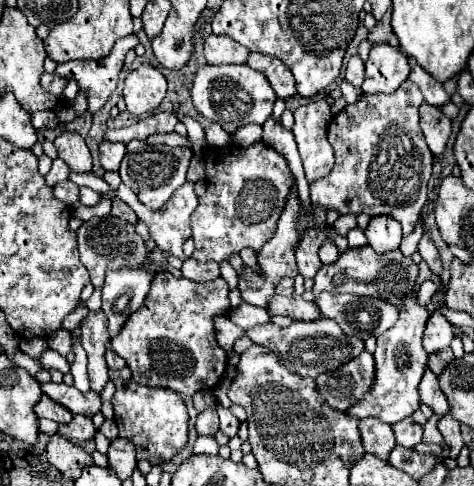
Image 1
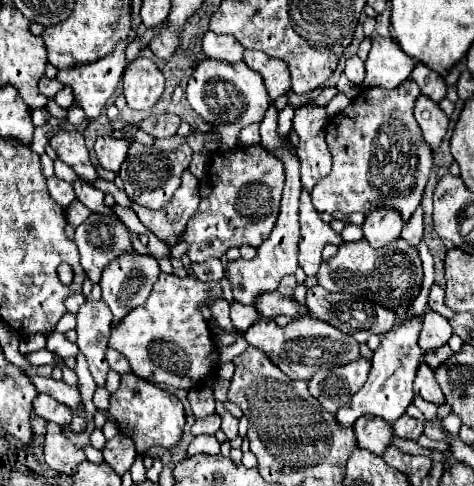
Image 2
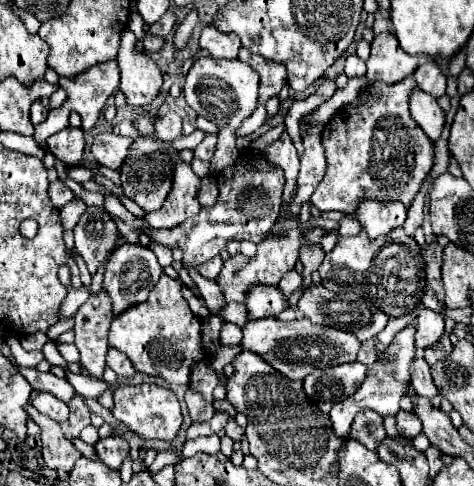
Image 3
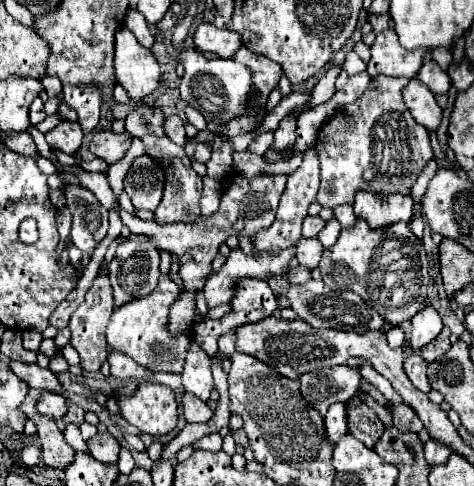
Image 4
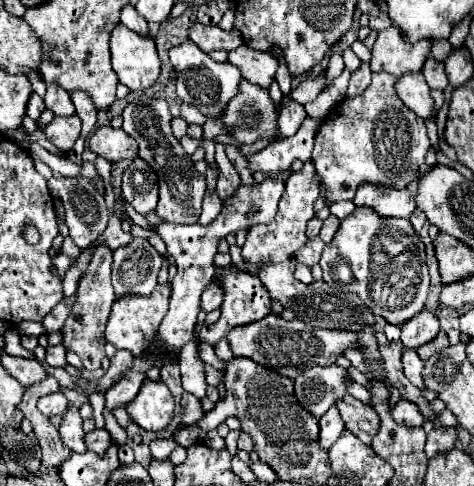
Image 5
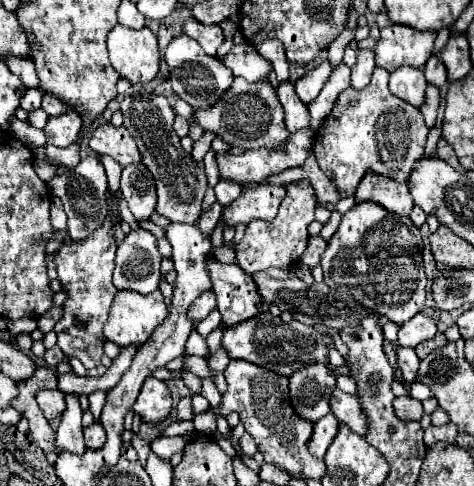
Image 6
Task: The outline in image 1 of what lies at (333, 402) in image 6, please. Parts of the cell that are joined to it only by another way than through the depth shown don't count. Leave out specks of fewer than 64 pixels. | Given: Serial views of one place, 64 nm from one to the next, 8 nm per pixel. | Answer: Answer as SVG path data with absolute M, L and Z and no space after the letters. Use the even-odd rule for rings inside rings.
M364 418L358 422L362 446L368 454L378 456L380 460L388 458L388 452L394 448L394 432L390 424L384 424L376 418Z

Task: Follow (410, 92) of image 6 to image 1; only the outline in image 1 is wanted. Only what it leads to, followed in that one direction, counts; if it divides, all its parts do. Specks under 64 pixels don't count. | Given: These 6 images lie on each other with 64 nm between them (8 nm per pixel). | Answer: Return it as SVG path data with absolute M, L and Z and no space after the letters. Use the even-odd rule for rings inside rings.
M424 102L420 106L420 128L432 154L442 154L450 136L450 118L444 116L440 108Z

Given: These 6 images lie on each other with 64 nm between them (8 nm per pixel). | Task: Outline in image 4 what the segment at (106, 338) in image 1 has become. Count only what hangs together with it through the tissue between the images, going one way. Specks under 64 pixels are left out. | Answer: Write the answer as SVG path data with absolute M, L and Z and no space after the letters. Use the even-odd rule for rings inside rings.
M100 266L98 276L94 278L90 290L86 292L84 302L74 310L74 314L70 316L70 324L68 324L68 328L70 328L70 346L74 346L76 352L80 354L82 368L86 372L100 370L102 362L107 360L107 341L104 330L108 326L112 310L114 310L114 296L112 296L112 286L110 286L110 280L108 280L108 268Z

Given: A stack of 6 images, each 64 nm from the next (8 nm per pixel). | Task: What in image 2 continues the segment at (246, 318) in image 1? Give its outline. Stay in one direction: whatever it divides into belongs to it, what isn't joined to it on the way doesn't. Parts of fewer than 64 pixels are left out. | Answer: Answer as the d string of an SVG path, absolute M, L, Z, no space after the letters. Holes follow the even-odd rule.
M232 302L232 306L230 306L230 318L232 318L232 322L236 326L240 326L240 330L246 330L248 324L254 324L260 316L258 316L258 312L256 312L254 306L242 306L242 304Z

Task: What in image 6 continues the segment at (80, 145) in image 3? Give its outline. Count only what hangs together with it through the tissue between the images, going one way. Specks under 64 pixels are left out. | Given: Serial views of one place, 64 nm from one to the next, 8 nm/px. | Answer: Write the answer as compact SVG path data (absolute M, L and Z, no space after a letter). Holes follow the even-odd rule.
M68 110L68 112L60 114L60 116L48 118L44 134L46 134L48 144L64 148L64 146L68 146L68 144L72 144L76 140L76 134L78 134L80 126L82 126L80 116L76 112L72 112L72 110Z

